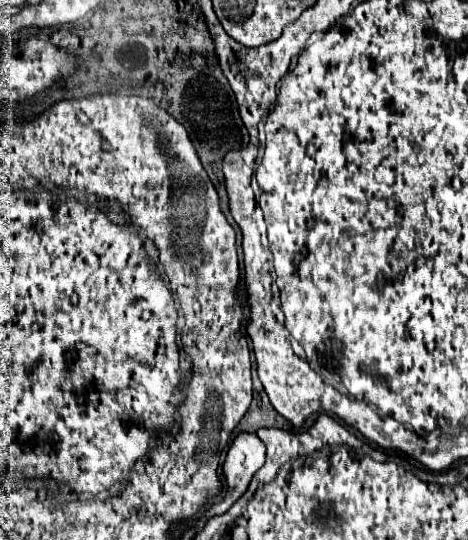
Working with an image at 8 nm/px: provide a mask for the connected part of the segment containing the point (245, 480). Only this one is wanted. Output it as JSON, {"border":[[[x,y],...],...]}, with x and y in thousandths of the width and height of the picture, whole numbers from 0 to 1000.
{"border":[[[517,800],[500,811],[483,856],[479,856],[479,881],[483,881],[483,915],[474,930],[453,933],[440,952],[427,959],[427,970],[457,956],[483,948],[530,904],[547,870],[560,867],[568,852],[568,830],[543,800]]]}

